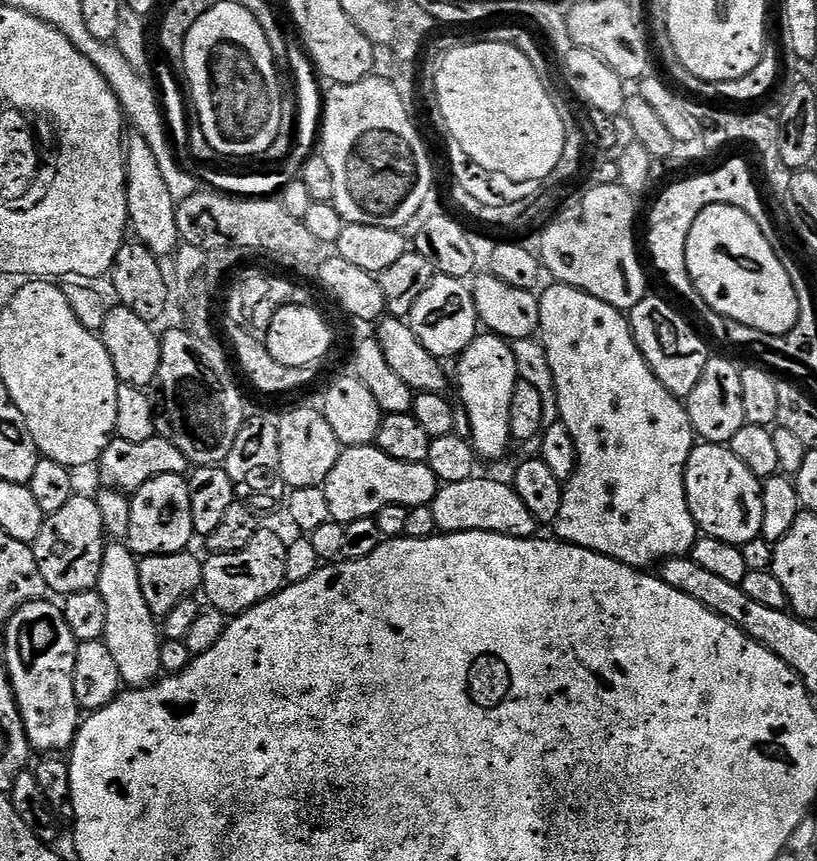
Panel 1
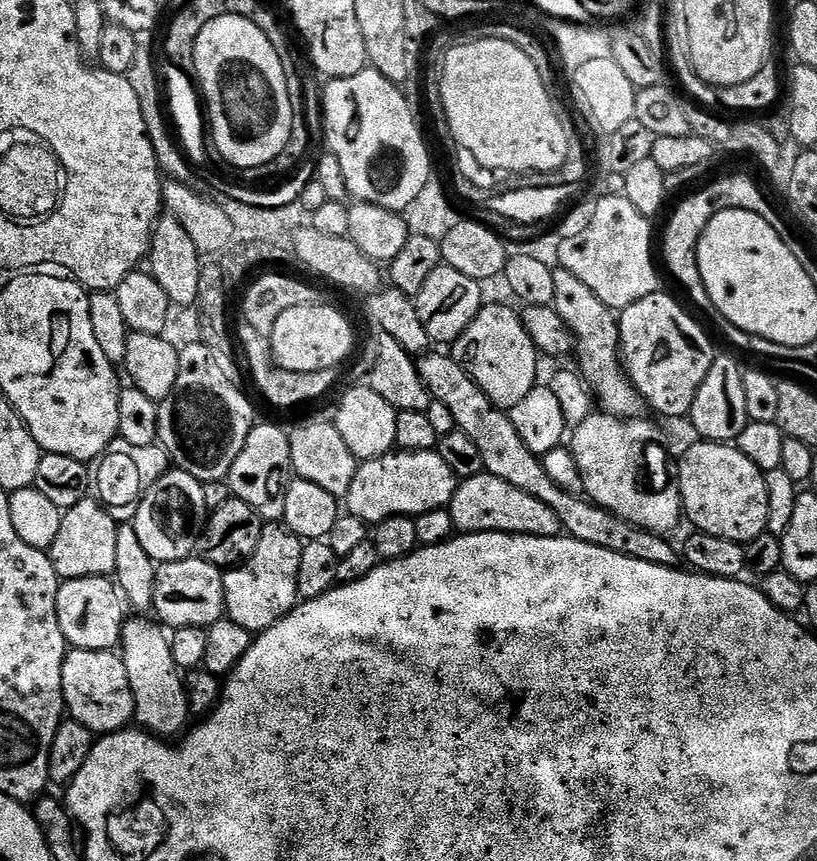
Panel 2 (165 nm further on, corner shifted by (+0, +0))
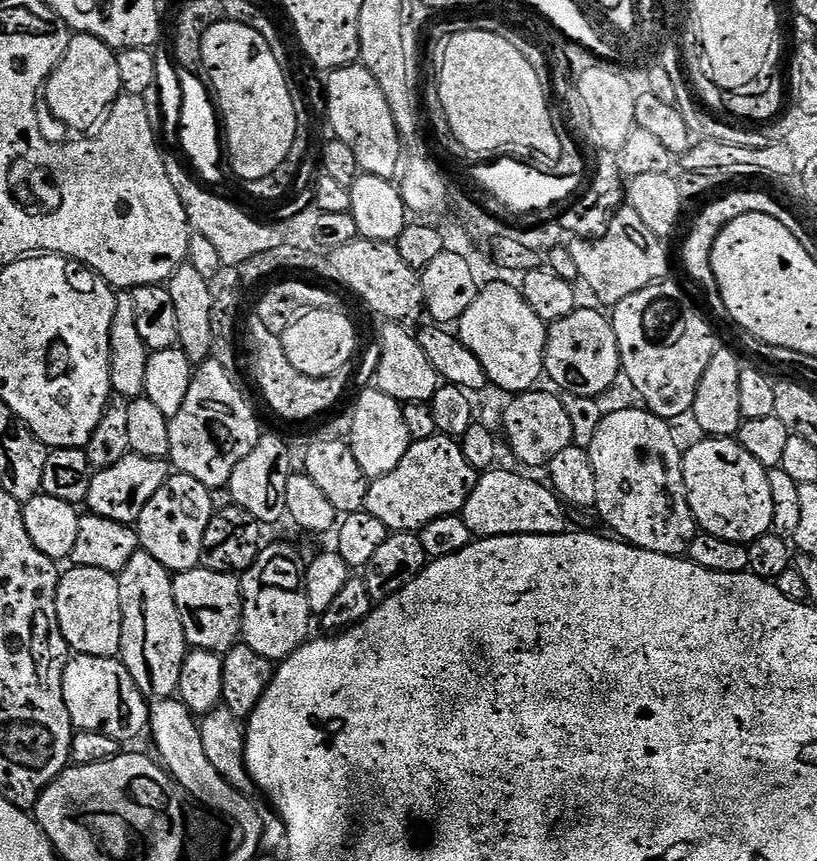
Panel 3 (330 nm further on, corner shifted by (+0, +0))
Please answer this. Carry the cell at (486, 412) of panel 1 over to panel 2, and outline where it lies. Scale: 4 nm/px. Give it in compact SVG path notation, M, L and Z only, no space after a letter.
M485 303L480 313L466 326L466 330L451 345L450 354L482 386L486 398L494 402L499 408L510 410L530 394L532 388L537 387L536 343L530 338L519 311L507 308L504 304Z

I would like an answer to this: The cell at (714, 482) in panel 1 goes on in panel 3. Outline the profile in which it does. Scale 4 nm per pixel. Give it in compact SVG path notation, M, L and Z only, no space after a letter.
M700 438L683 453L684 489L692 516L697 522L699 531L714 534L714 538L726 538L726 542L748 544L754 538L773 531L774 497L770 495L768 469L754 458L754 454L741 446L736 438Z

